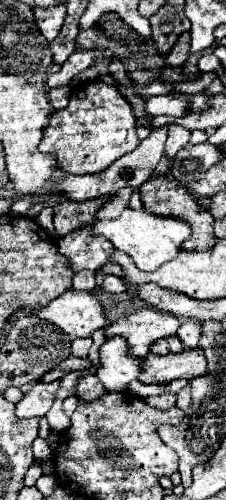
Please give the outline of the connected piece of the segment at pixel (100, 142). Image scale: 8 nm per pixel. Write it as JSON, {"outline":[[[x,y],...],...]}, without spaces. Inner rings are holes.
{"outline":[[[97,79],[73,89],[69,105],[65,109],[51,113],[39,149],[43,153],[53,153],[55,157],[59,157],[59,165],[67,173],[73,175],[101,173],[109,165],[113,165],[113,161],[137,149],[139,139],[135,127],[137,119],[133,117],[129,101],[121,97],[117,87],[111,87]]]}

